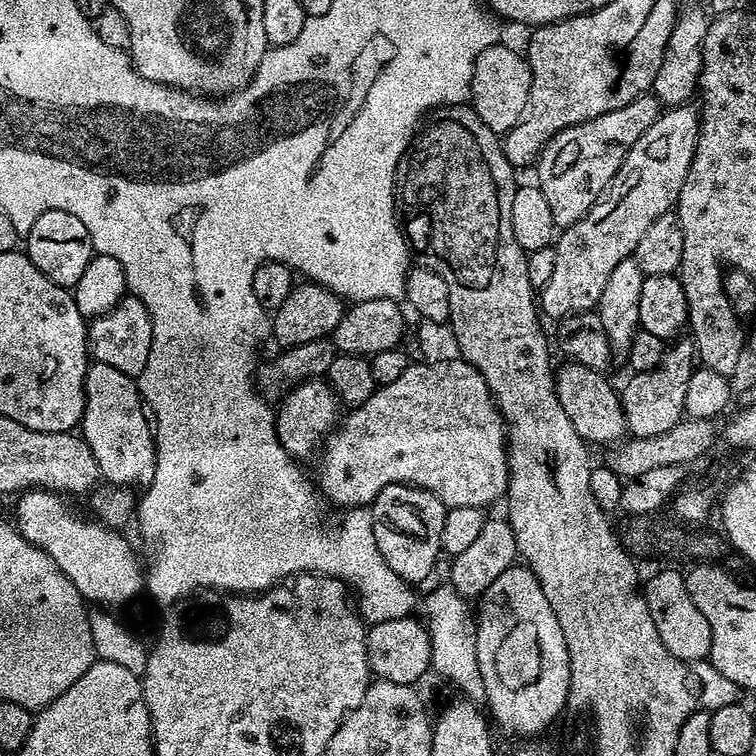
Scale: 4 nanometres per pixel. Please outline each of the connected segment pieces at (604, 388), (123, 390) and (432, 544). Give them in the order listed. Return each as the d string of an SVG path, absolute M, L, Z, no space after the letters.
M564 362L561 368L559 365L555 369L554 375L558 402L562 402L562 410L566 410L566 418L570 418L574 430L578 430L583 440L592 446L595 444L608 446L625 439L628 423L620 405L620 392L612 389L612 384L604 377L603 371L590 366Z
M106 362L89 363L84 375L84 416L78 425L79 435L84 437L86 446L94 454L98 462L101 477L112 486L146 486L156 473L156 441L154 428L150 423L149 413L140 395L139 383L133 377L122 374L114 366L106 366Z
M391 484L379 492L370 507L374 518L374 542L378 542L386 566L407 584L420 586L435 570L436 559L442 556L442 526L446 522L444 504L425 488Z

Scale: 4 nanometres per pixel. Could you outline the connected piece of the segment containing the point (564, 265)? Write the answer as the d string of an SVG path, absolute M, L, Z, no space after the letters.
M686 103L661 111L654 126L650 126L650 130L646 130L646 134L642 134L642 138L638 138L634 146L630 146L618 174L614 174L596 205L578 222L563 229L555 237L554 274L550 277L550 282L546 282L546 286L538 292L538 308L545 317L554 316L554 319L561 320L566 316L595 309L614 267L635 253L642 234L646 234L647 228L657 218L662 218L662 214L675 209L678 194L682 194L682 182L686 182L686 174L690 174L690 162L694 162L694 150L698 146L700 112L692 107L691 103Z

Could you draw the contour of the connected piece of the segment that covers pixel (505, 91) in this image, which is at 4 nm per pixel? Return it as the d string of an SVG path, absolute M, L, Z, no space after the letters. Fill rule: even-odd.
M501 42L482 50L474 62L472 71L472 94L470 107L494 130L497 134L506 134L528 110L530 98L530 66L523 55L520 56L512 48L507 48L507 43Z

